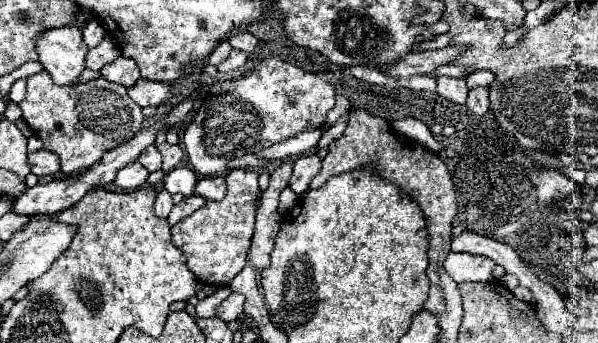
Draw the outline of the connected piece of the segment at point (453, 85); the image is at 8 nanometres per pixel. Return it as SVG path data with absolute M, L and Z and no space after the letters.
M438 77L436 83L438 83L438 93L442 97L446 97L448 101L454 101L454 103L466 103L468 87L466 87L466 81L464 79Z

